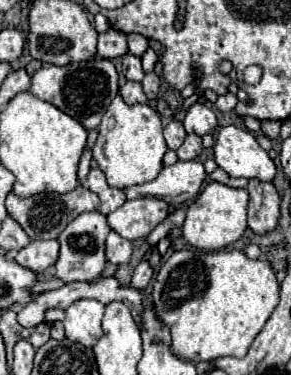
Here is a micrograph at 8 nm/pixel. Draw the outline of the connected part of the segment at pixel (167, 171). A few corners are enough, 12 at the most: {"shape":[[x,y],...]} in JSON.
{"shape":[[199,161],[163,167],[157,179],[125,189],[127,199],[157,197],[179,205],[197,197]]}

